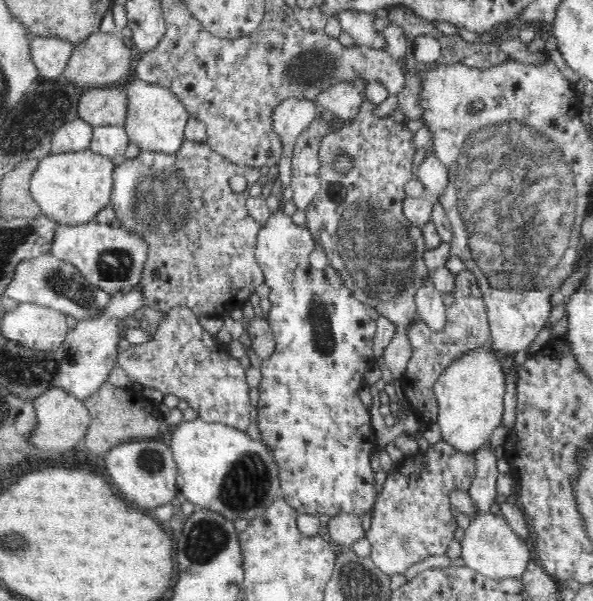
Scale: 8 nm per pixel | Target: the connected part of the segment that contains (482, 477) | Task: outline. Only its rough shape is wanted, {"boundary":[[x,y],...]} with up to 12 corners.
{"boundary":[[487,445],[475,453],[475,477],[467,493],[478,515],[499,498],[501,451]]}

